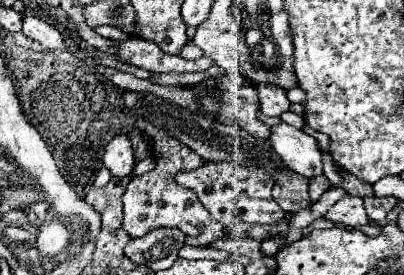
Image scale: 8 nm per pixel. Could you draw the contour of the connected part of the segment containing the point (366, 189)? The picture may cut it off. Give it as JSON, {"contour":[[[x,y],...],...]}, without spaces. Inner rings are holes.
{"contour":[[[344,173],[342,179],[344,179],[344,181],[342,181],[342,187],[344,187],[350,195],[356,195],[356,197],[374,195],[372,185],[370,185],[370,183],[364,183],[362,179],[356,179],[352,173]]]}

